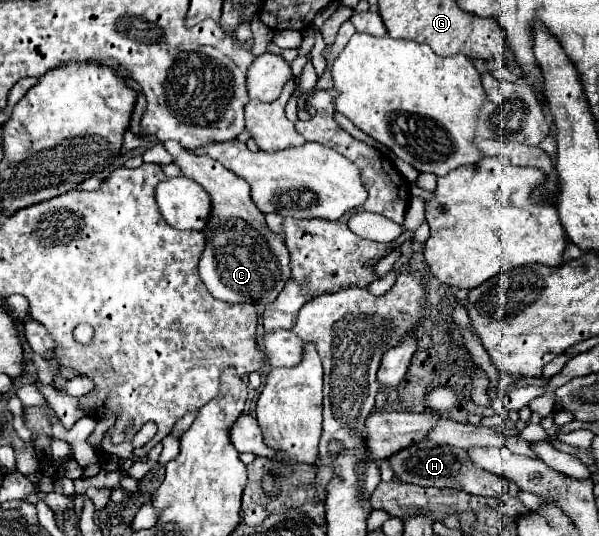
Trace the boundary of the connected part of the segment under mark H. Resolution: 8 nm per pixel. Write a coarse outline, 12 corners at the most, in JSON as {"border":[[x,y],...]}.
{"border":[[416,443],[390,457],[394,477],[420,487],[500,497],[502,477],[466,449]]}

